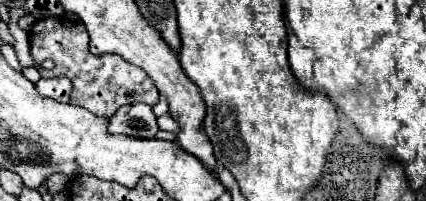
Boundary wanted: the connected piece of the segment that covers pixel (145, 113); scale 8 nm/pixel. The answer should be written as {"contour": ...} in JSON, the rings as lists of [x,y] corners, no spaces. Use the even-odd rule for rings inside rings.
{"contour":[[[132,104],[132,106],[122,106],[110,118],[108,132],[134,138],[154,138],[154,134],[158,132],[158,124],[148,104]]]}

